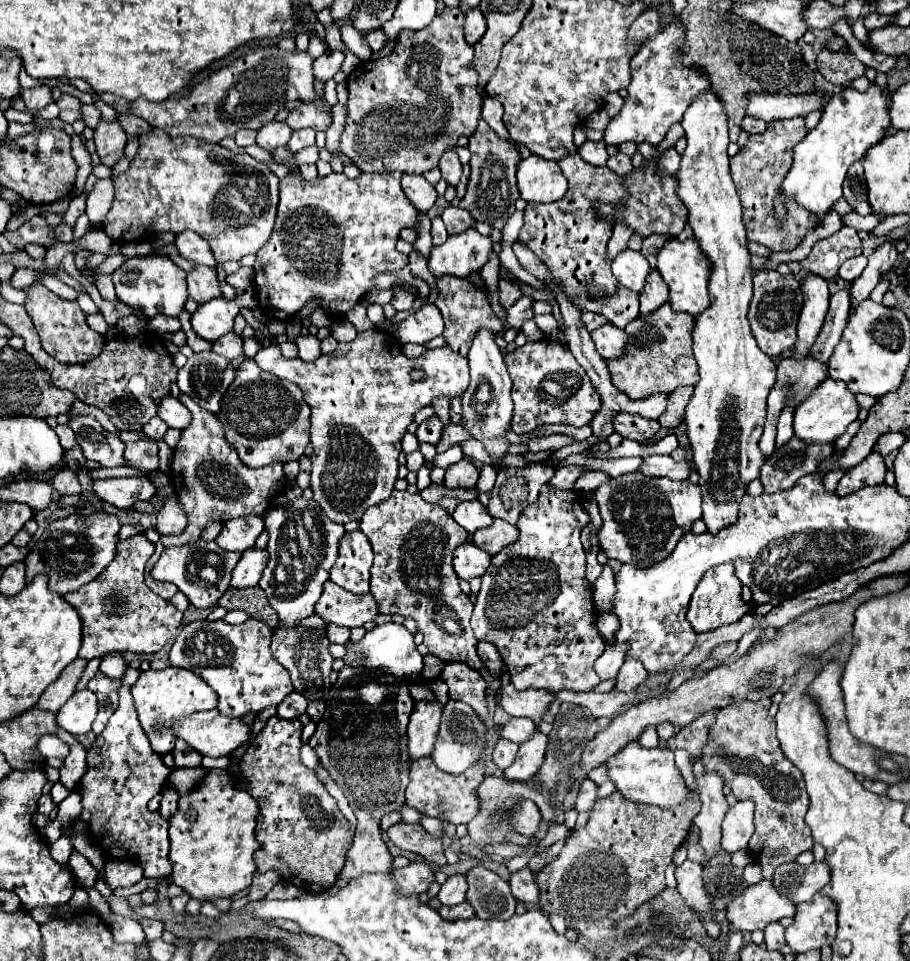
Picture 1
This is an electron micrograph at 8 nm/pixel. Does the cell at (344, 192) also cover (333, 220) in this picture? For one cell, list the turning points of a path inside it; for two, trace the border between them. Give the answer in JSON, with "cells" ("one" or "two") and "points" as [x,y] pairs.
{"cells":"one","points":[[343,208]]}

